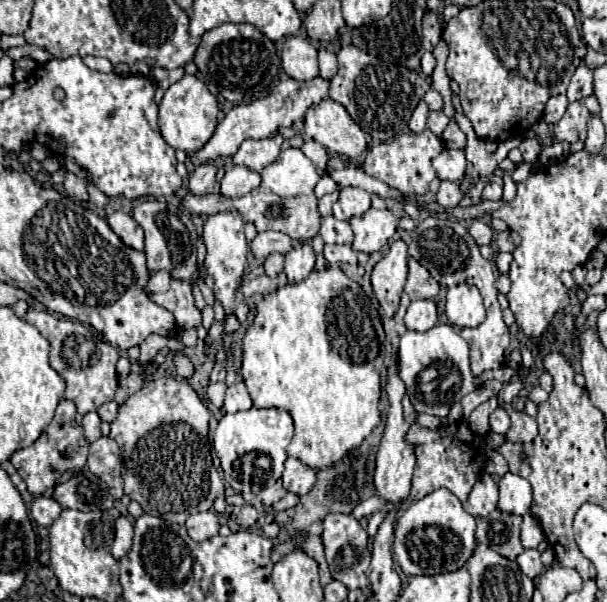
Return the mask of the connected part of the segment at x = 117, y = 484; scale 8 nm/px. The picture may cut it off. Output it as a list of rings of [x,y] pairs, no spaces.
[[[101,436],[91,444],[87,468],[99,476],[109,488],[113,498],[123,496],[123,480],[121,480],[121,450],[115,440]]]

